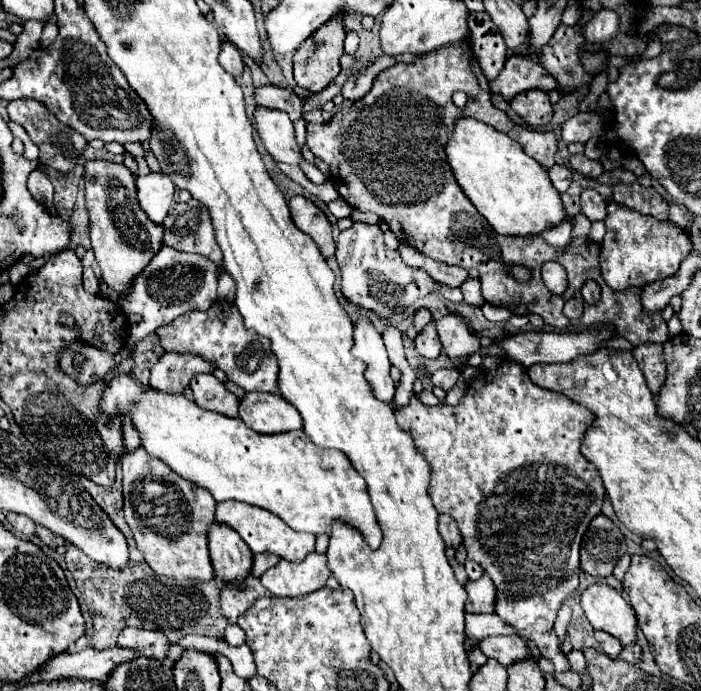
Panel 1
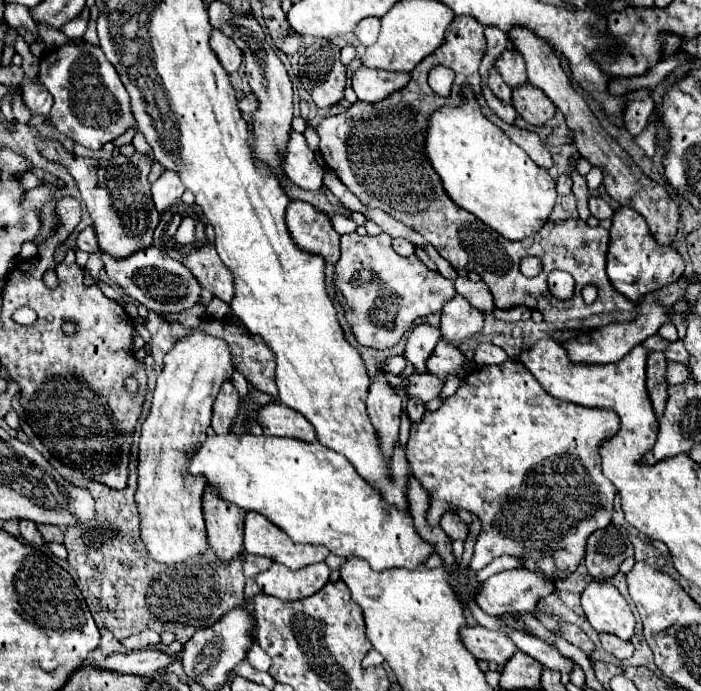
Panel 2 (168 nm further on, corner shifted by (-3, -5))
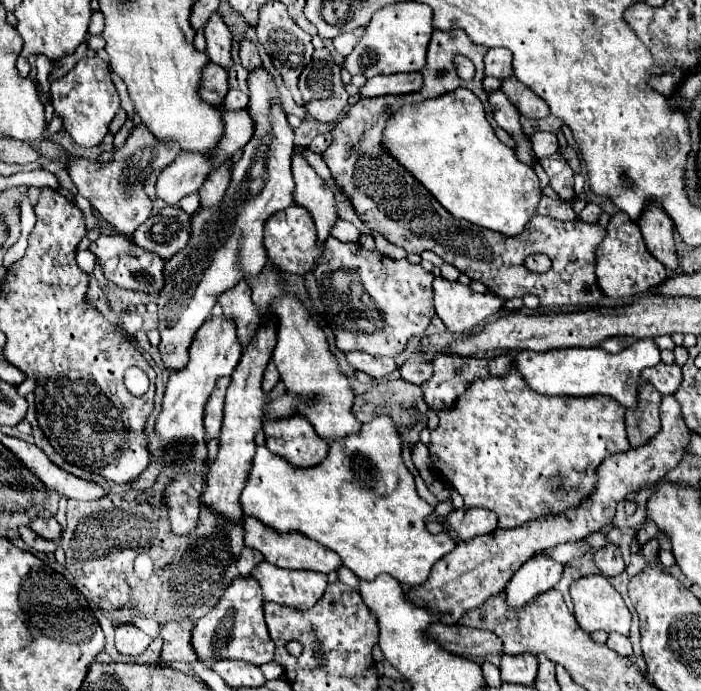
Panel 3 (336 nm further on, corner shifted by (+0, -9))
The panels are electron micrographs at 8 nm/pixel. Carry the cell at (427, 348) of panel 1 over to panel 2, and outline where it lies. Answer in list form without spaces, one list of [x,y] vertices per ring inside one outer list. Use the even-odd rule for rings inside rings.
[[[441,339],[437,347],[433,349],[431,357],[427,359],[427,369],[429,373],[443,377],[443,379],[449,373],[463,373],[463,355],[455,345]]]

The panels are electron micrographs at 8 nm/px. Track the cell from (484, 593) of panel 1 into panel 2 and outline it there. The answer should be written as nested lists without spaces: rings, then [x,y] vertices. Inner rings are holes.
[[[527,569],[503,571],[481,583],[475,603],[489,615],[533,611],[539,599],[553,593],[551,581],[543,581],[541,573]]]

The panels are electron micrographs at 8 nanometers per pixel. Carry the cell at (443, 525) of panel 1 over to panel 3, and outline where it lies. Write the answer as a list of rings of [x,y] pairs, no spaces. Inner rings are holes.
[[[462,507],[452,511],[446,517],[446,527],[454,529],[458,533],[458,537],[462,541],[468,541],[476,535],[484,535],[484,533],[492,533],[496,529],[496,513],[488,511],[488,509],[480,509],[480,507]]]

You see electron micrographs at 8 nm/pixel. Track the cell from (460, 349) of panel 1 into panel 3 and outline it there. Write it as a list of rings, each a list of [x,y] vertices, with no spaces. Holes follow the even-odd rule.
[[[434,279],[434,307],[450,333],[464,335],[474,331],[490,315],[504,307],[506,299],[494,293],[474,293],[460,281]]]

